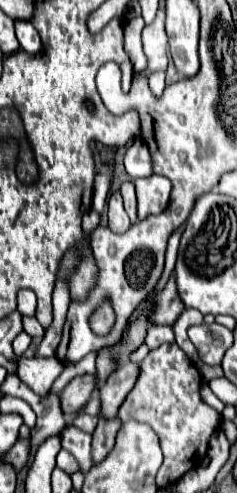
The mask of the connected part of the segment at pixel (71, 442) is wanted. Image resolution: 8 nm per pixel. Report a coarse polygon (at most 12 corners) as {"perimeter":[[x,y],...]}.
{"perimeter":[[68,425],[62,449],[76,457],[82,473],[92,467],[92,435]]}

